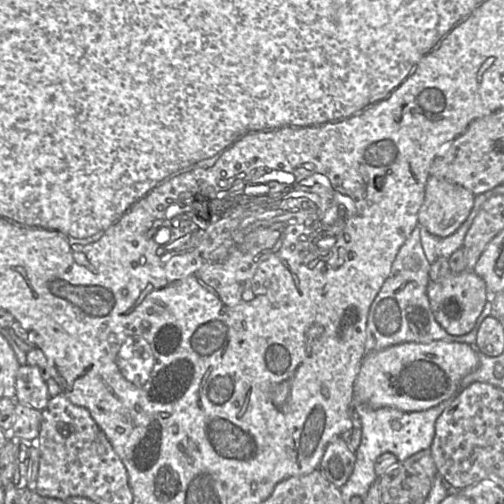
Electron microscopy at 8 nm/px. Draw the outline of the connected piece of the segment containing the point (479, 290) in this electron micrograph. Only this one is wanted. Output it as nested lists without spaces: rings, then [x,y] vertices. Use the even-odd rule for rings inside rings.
[[[466,269],[461,273],[448,273],[438,281],[431,281],[427,286],[427,295],[432,313],[437,323],[450,335],[462,336],[475,326],[490,294],[484,280],[473,270]]]

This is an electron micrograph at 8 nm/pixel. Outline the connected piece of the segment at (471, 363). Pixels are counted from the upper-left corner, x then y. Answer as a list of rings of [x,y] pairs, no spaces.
[[[435,340],[430,343],[405,342],[373,352],[367,352],[354,382],[354,402],[377,409],[394,407],[404,412],[422,411],[442,401],[454,398],[460,391],[461,380],[479,365],[475,345]]]

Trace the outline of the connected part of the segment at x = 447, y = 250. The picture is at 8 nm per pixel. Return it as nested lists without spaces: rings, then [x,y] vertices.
[[[468,217],[453,234],[447,237],[437,237],[420,227],[420,239],[426,258],[430,264],[439,258],[449,258],[457,249],[462,248],[467,231],[474,220]]]

